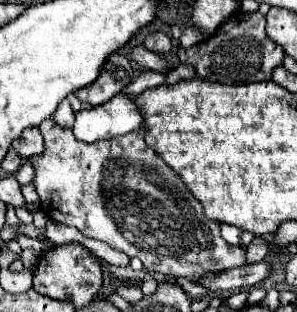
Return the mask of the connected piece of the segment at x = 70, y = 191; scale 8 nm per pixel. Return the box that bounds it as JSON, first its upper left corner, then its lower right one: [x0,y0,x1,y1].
[30,119,248,281]

